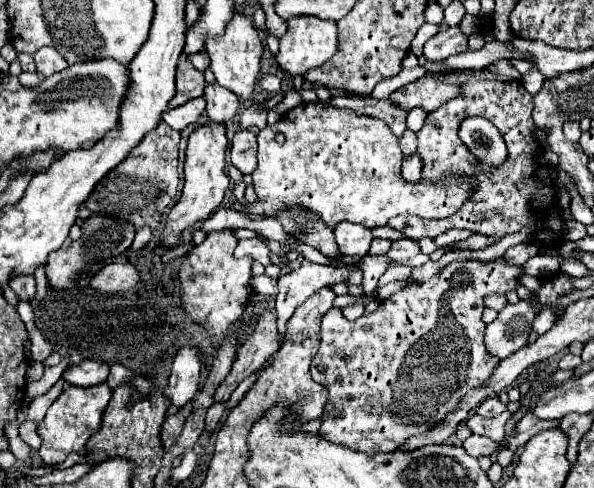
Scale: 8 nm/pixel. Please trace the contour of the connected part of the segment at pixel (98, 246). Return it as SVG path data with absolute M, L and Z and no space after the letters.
M91 214L83 226L81 226L81 238L71 242L69 248L59 248L53 254L49 254L47 264L45 264L45 274L49 284L55 290L67 290L75 286L75 276L81 274L93 274L99 268L103 268L103 262L109 262L111 258L123 254L135 236L135 228L129 226L127 222L117 222L113 218L105 218L101 214Z

